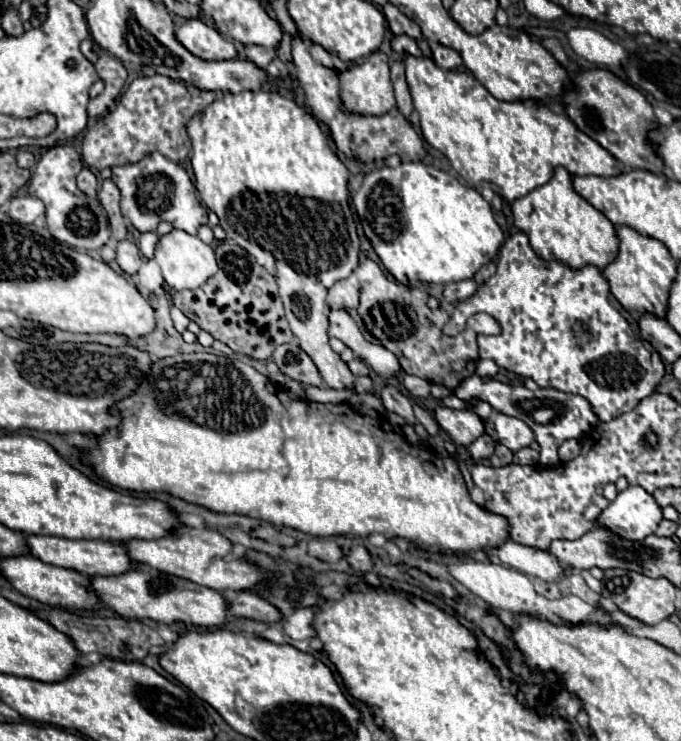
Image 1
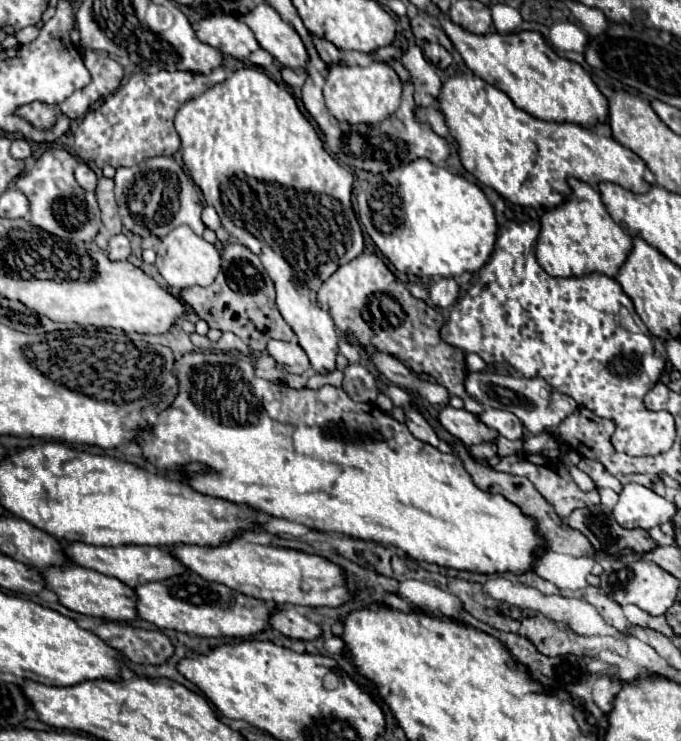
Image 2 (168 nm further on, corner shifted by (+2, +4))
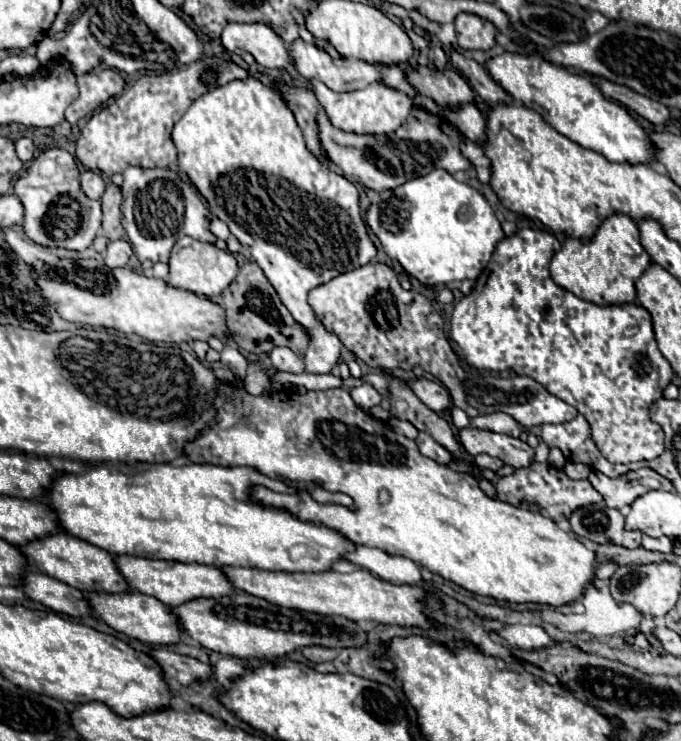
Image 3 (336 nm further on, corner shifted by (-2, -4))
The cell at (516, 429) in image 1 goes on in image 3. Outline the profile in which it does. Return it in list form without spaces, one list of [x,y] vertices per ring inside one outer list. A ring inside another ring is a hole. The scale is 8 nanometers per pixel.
[[[506,413],[478,415],[478,417],[470,419],[470,425],[478,427],[478,429],[488,429],[488,431],[494,431],[494,433],[504,433],[504,435],[510,435],[510,437],[520,437],[520,433],[522,433],[520,423],[516,423],[516,419],[512,419]]]

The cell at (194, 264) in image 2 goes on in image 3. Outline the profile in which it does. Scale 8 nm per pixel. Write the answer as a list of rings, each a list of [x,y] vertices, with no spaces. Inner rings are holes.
[[[180,237],[174,243],[168,265],[170,265],[168,283],[172,287],[182,289],[182,291],[192,291],[192,293],[196,293],[200,297],[208,297],[208,299],[218,297],[238,273],[238,265],[236,265],[236,259],[232,253],[220,251],[216,245],[202,243],[192,237]]]

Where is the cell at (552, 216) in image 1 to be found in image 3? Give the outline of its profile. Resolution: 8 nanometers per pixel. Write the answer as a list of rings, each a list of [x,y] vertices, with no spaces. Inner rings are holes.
[[[614,213],[598,225],[596,233],[588,241],[566,237],[550,261],[550,273],[560,287],[572,291],[576,297],[596,305],[614,305],[632,303],[636,299],[634,281],[648,265],[650,255],[638,241],[636,221],[624,213]]]

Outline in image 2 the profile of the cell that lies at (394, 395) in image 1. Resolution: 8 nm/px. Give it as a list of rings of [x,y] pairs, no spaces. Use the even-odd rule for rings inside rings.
[[[408,411],[406,413],[406,425],[416,439],[438,447],[438,435],[434,433],[434,429],[428,425],[428,421],[418,411]]]

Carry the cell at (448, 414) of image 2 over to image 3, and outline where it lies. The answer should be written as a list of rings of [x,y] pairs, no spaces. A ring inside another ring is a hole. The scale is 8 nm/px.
[[[468,425],[458,431],[458,439],[472,457],[480,453],[488,453],[516,469],[528,467],[532,463],[534,449],[528,443],[514,439],[510,435],[500,435],[500,433],[492,433],[492,431],[484,431]]]

